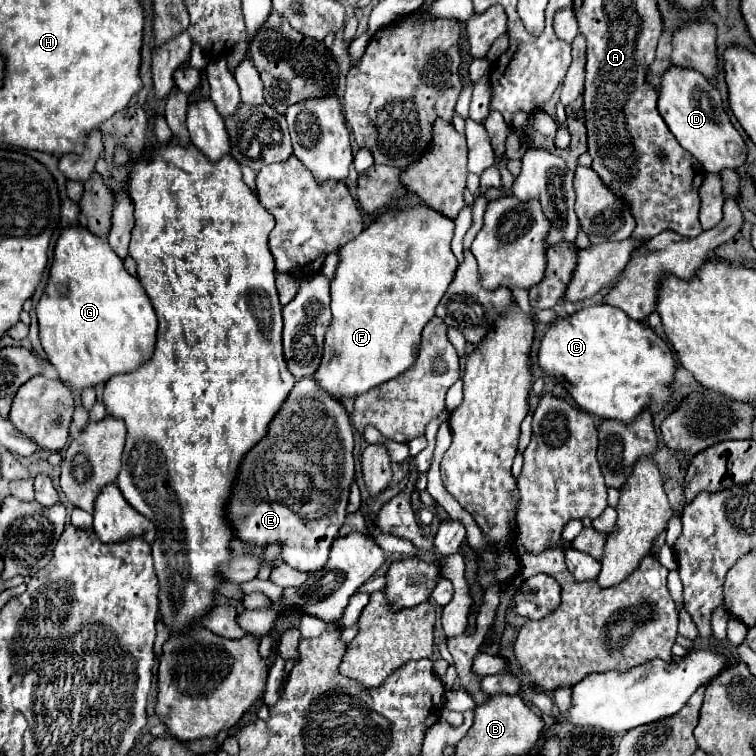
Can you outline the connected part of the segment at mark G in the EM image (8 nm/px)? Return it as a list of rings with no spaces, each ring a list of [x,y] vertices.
[[[81,224],[65,226],[59,234],[49,268],[49,280],[41,300],[35,306],[35,312],[43,350],[47,352],[49,362],[57,368],[59,378],[73,390],[81,392],[87,386],[95,388],[99,382],[107,382],[115,374],[131,372],[147,362],[153,354],[157,316],[147,292],[139,280],[123,268],[123,260],[113,252],[109,242],[91,234]]]

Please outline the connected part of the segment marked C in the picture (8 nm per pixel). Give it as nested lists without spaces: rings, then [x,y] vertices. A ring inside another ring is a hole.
[[[607,304],[589,306],[571,316],[559,316],[541,340],[539,366],[545,376],[557,378],[559,374],[565,390],[579,408],[593,416],[613,418],[619,422],[631,422],[637,414],[641,414],[641,410],[649,408],[651,400],[657,400],[657,408],[663,408],[671,396],[669,386],[675,376],[675,358],[667,342],[659,338],[647,324],[635,322],[621,312],[621,308]]]

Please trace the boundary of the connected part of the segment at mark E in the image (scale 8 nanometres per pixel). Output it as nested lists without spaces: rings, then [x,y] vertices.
[[[315,378],[297,380],[281,412],[271,420],[269,432],[261,444],[253,446],[241,460],[237,480],[233,482],[233,496],[229,496],[227,516],[233,524],[233,536],[245,544],[281,546],[281,562],[299,572],[317,572],[329,558],[329,548],[337,538],[339,528],[347,516],[349,488],[353,482],[353,430],[345,406],[327,394]]]

